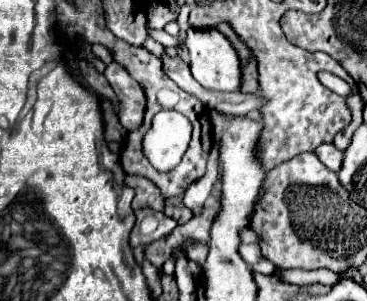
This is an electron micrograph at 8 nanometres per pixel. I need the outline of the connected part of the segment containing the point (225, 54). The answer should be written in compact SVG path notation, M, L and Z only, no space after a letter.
M188 29L186 51L190 55L190 71L202 87L214 89L214 91L238 91L238 87L240 87L238 55L232 49L232 45L228 43L228 39L218 29L214 29L214 31L192 31L192 29Z

